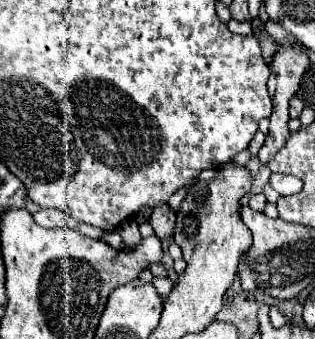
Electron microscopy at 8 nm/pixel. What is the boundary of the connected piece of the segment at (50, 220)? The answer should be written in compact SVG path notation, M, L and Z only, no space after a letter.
M54 208L48 210L40 210L34 214L34 220L42 226L42 228L64 228L66 226L66 214Z

